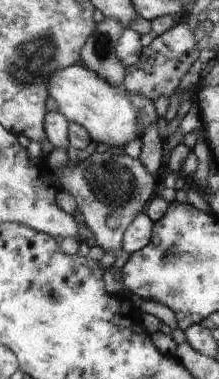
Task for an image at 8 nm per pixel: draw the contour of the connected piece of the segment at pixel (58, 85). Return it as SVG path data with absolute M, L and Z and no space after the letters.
M83 64L60 68L50 75L49 92L50 97L57 102L62 116L68 122L80 124L90 134L92 140L98 143L125 148L132 140L142 136L140 114L126 93L110 86Z

